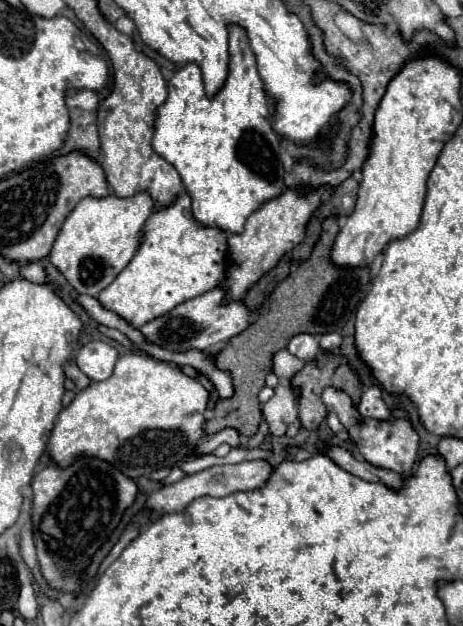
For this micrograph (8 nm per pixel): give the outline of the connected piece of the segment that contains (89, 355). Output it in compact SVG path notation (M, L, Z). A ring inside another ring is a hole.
M89 341L81 347L81 351L75 357L77 367L93 381L103 381L111 377L111 371L119 359L119 353L115 347L103 341Z

